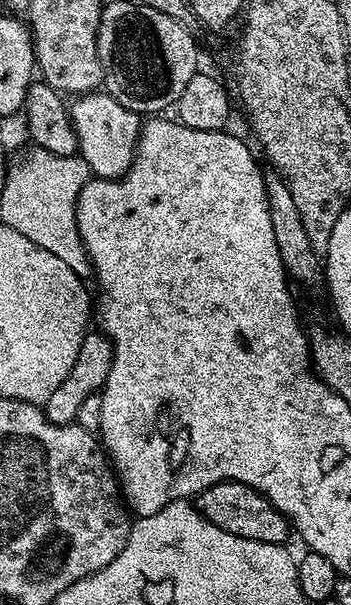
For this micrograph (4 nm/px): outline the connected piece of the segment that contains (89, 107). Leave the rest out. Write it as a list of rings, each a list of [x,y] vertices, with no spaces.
[[[106,92],[80,94],[72,102],[69,113],[78,142],[78,157],[89,164],[92,175],[96,178],[122,178],[131,166],[135,148],[139,145],[140,115],[125,108],[125,104],[117,104],[117,100],[113,100],[113,96]]]

